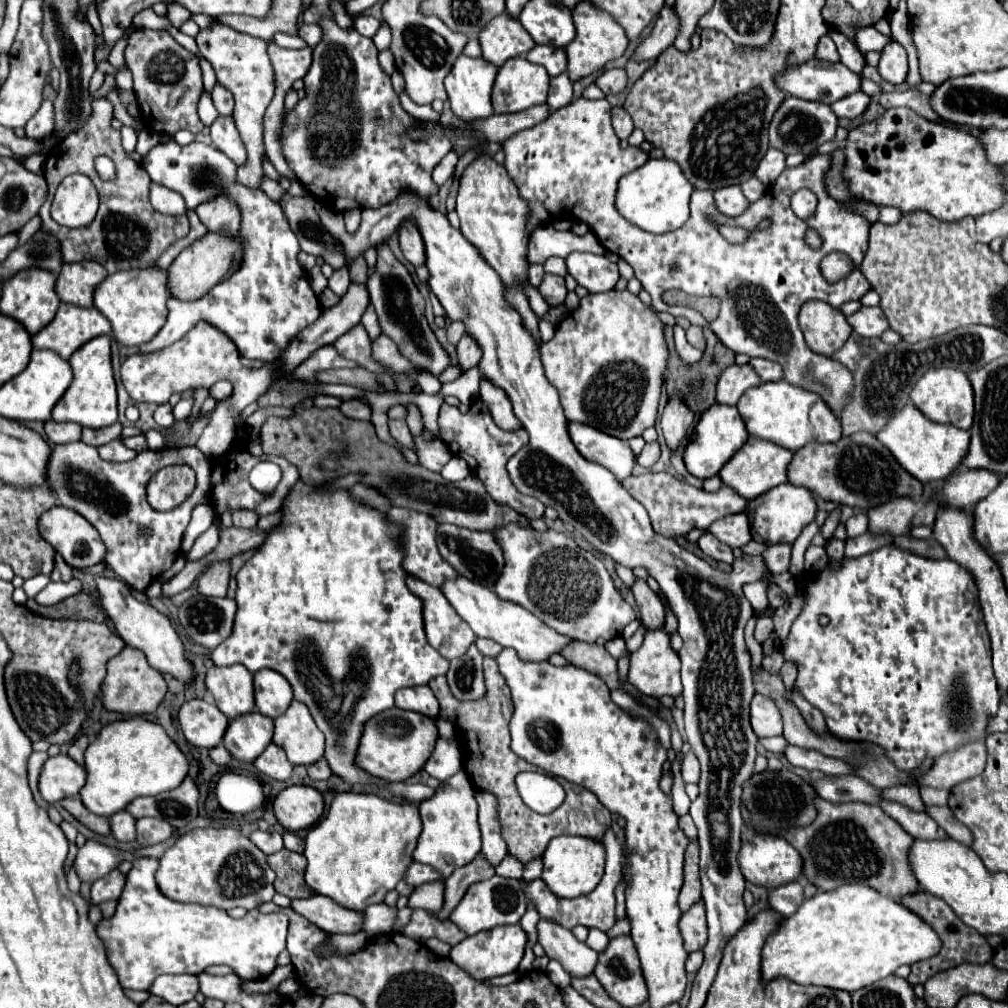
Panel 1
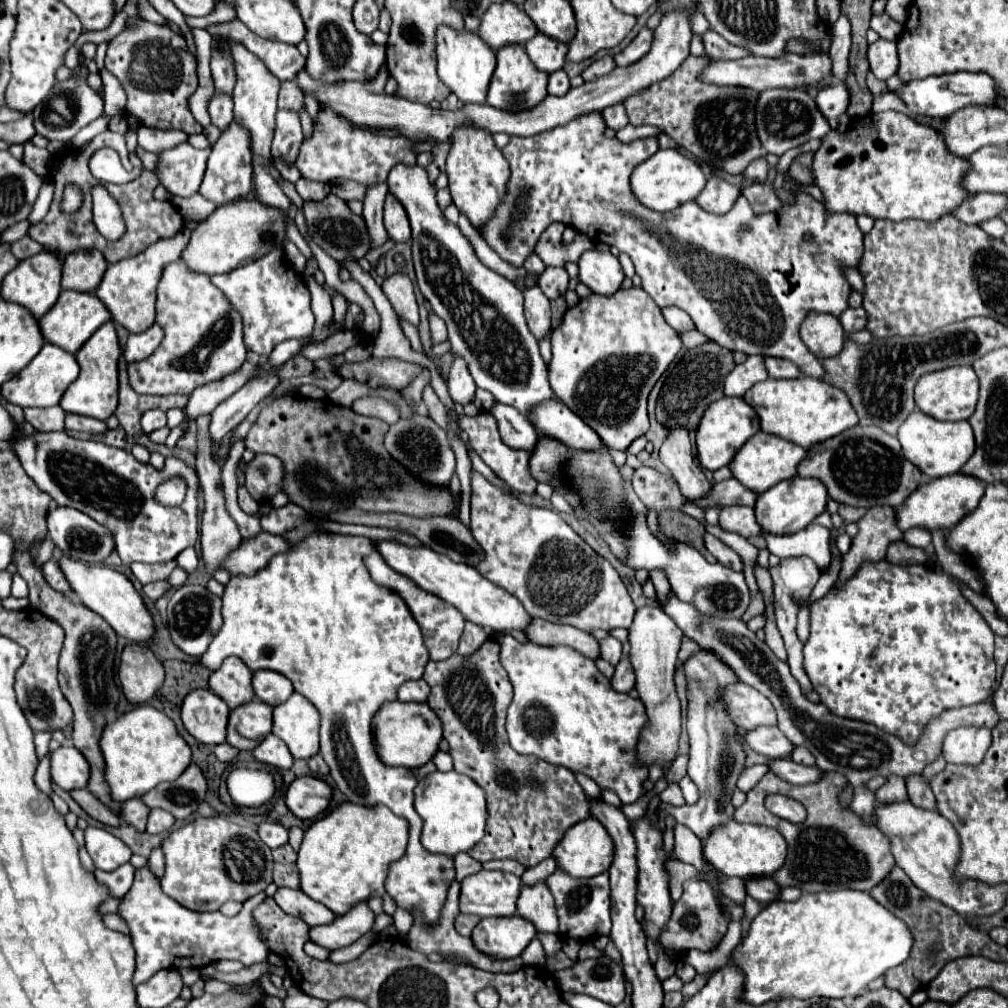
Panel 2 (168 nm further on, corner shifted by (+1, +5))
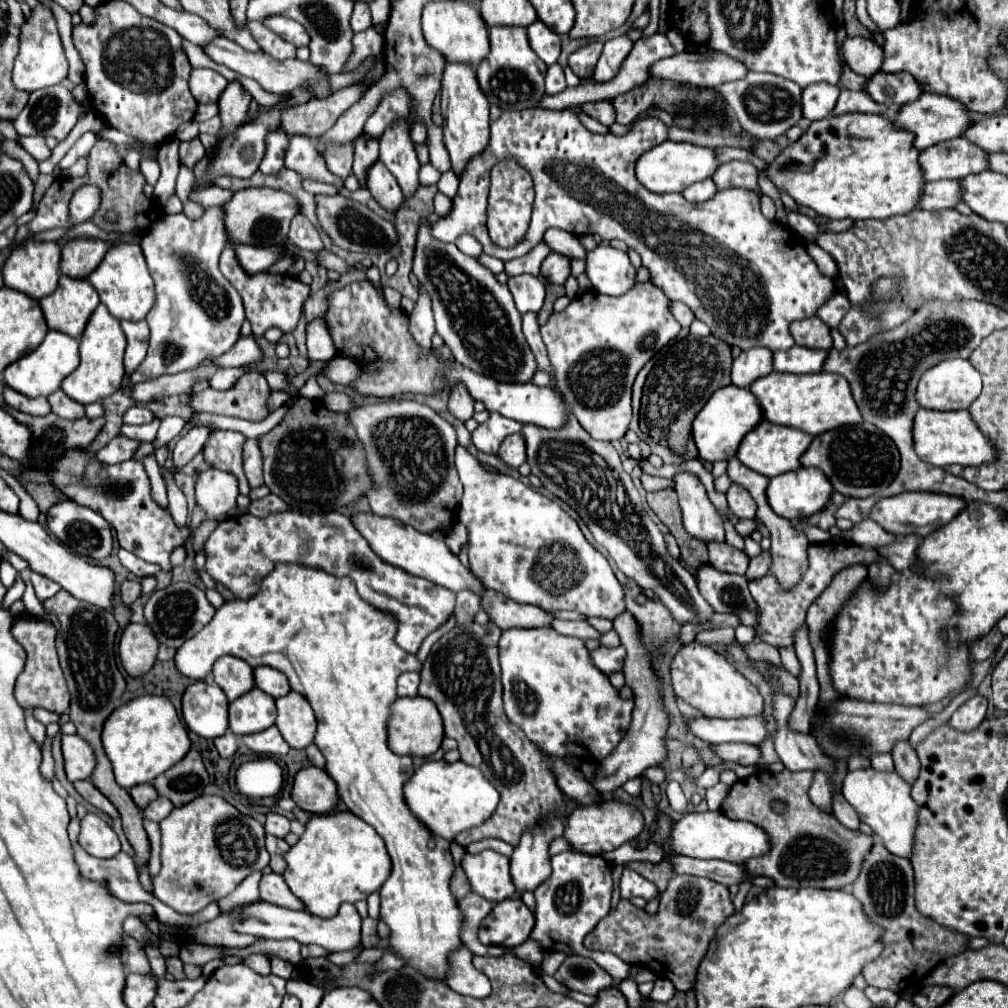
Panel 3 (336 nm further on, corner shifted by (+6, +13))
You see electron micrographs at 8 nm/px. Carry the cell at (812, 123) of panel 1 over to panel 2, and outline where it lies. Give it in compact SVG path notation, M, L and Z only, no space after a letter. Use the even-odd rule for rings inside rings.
M775 88L775 90L763 90L759 94L759 102L757 102L757 132L759 132L759 140L763 144L763 148L767 152L773 154L783 154L793 146L799 146L803 138L823 138L827 136L827 132L831 130L829 122L823 118L823 114L819 112L813 96L807 90L787 90L787 88ZM797 122L803 122L803 130L801 132L793 132L793 126Z

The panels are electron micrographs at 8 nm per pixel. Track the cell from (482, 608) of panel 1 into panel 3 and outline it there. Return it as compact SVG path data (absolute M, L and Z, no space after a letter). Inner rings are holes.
M358 512L352 516L352 524L354 528L366 538L366 542L370 544L370 548L388 564L394 564L414 576L422 576L430 582L436 582L440 586L450 588L452 592L460 592L464 588L470 588L474 592L478 592L478 596L484 592L484 586L474 578L474 574L464 568L458 560L458 556L454 556L448 546L444 544L444 538L438 536L430 536L424 532L414 530L412 526L396 520L396 518L384 518L372 512Z

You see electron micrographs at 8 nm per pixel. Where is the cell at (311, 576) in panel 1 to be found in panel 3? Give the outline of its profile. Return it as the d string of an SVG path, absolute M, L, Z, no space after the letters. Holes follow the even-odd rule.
M278 564L260 584L260 590L254 598L250 600L232 600L232 602L226 602L224 606L220 606L212 618L212 622L208 626L204 626L196 636L188 638L178 650L176 650L176 656L174 656L174 662L176 662L176 668L180 674L192 678L192 680L204 680L210 676L212 672L212 666L214 662L220 658L220 656L236 656L236 658L242 658L244 662L248 662L252 668L256 666L272 666L272 668L278 668L282 670L288 680L290 680L290 686L292 690L300 692L312 706L314 714L316 714L316 720L318 720L318 730L316 730L316 740L314 744L320 748L320 752L324 754L326 758L326 772L334 778L334 782L338 784L338 792L340 792L340 798L344 800L344 804L348 806L348 810L352 814L356 814L358 818L362 818L364 822L372 822L370 826L376 828L376 832L382 836L382 840L386 842L386 848L388 848L388 854L392 858L392 874L390 878L382 884L380 888L380 900L382 900L382 906L380 906L380 920L390 928L390 936L388 936L388 946L390 946L390 952L400 956L404 960L406 966L412 966L414 970L418 970L424 978L430 978L430 980L448 980L448 956L450 952L454 952L456 948L462 946L462 940L460 940L460 932L462 932L462 922L464 922L464 914L460 912L458 908L458 902L450 890L450 880L454 876L454 860L452 860L452 854L450 854L450 842L444 840L444 838L434 838L434 834L430 834L430 830L426 826L422 826L422 822L410 814L410 808L404 800L404 784L410 780L410 776L414 774L414 764L412 764L412 756L398 756L394 754L390 748L388 748L388 718L390 718L390 704L396 700L396 678L402 674L402 672L410 672L410 670L420 670L422 664L416 660L416 656L412 654L406 654L396 642L394 642L394 618L386 618L386 614L374 610L368 602L362 602L362 598L358 598L358 592L354 588L354 582L350 582L350 578L336 578L332 574L326 574L324 570L314 570L314 568L306 568L306 566L298 566L298 564ZM434 838L434 846L430 848L428 842Z

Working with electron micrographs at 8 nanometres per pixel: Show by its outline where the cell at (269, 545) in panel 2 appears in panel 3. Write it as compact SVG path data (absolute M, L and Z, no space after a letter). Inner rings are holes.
M288 508L266 518L240 514L220 522L206 540L206 572L214 582L226 586L242 600L250 600L258 594L258 582L262 582L280 562L318 568L338 578L348 576L362 600L396 618L398 630L394 640L410 654L416 654L422 640L454 612L454 592L426 578L406 574L406 570L398 570L398 566L382 562L382 558L378 558L370 546L362 542L362 536L354 530L354 526L350 526L350 518L338 512L302 514L298 508Z

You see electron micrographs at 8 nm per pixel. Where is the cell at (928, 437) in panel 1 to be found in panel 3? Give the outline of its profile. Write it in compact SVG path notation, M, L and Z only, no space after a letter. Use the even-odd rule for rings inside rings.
M920 408L914 420L914 448L920 458L934 466L982 466L990 464L998 458L998 450L994 450L994 442L978 428L968 410L960 412L934 412Z

